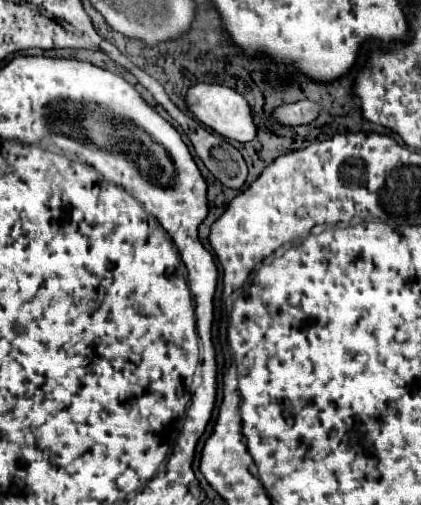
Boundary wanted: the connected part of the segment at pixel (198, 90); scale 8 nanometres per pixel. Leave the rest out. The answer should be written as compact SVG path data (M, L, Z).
M197 83L191 85L185 93L185 101L189 111L195 115L195 119L199 119L203 125L211 127L213 131L217 131L219 135L233 139L233 141L241 141L247 143L255 137L255 123L251 117L251 109L247 105L247 101L233 89L225 87L225 85L209 85L209 83Z

